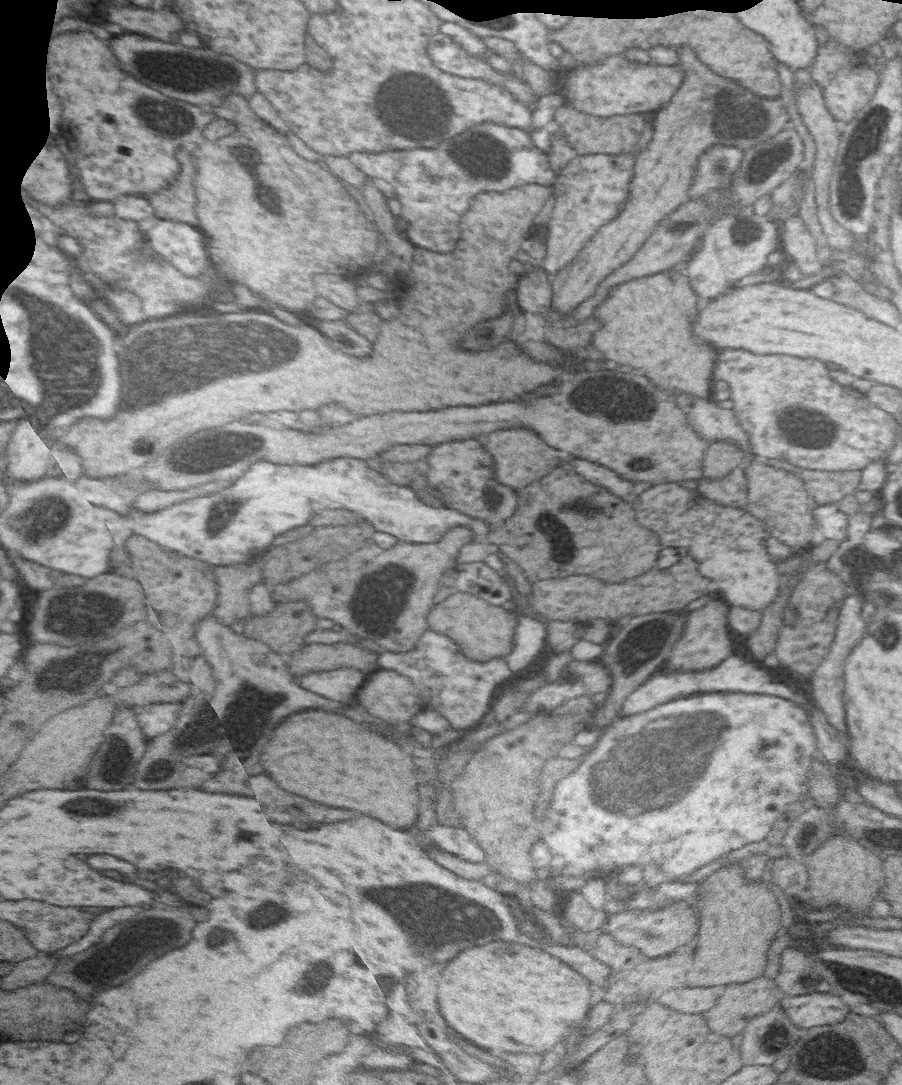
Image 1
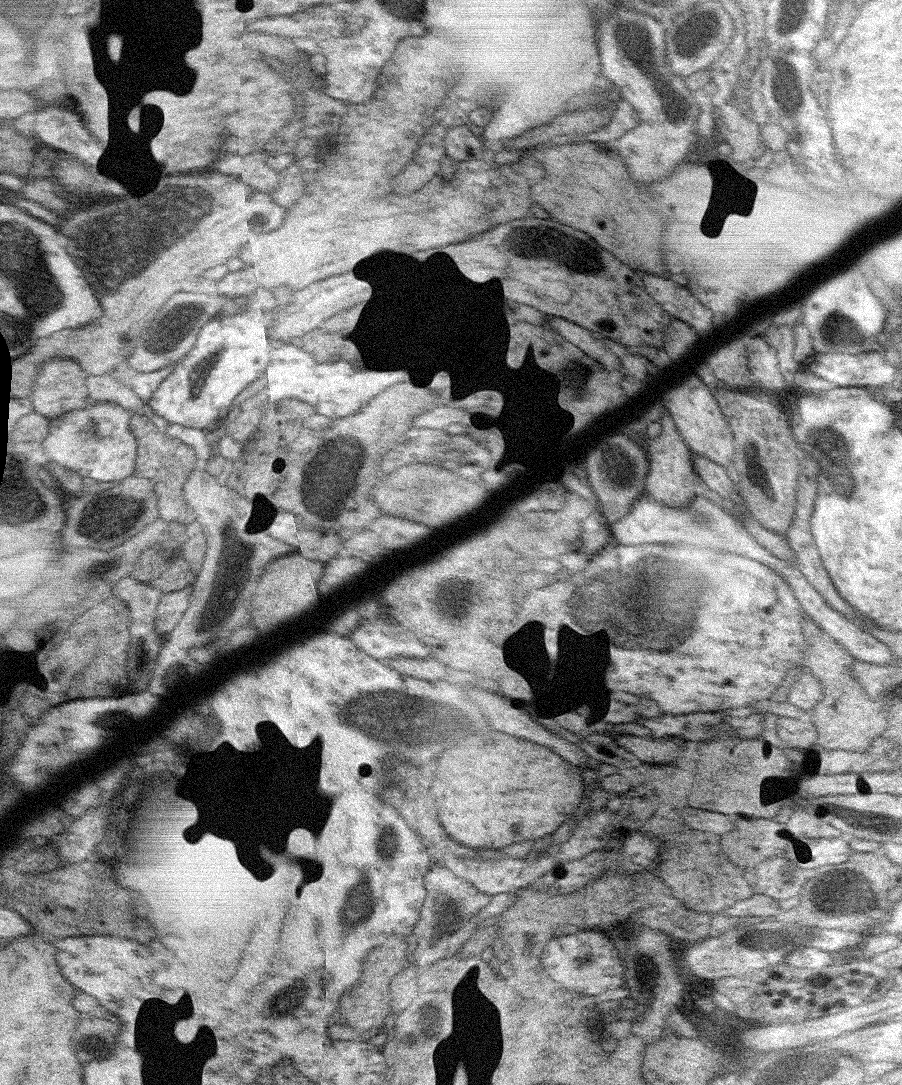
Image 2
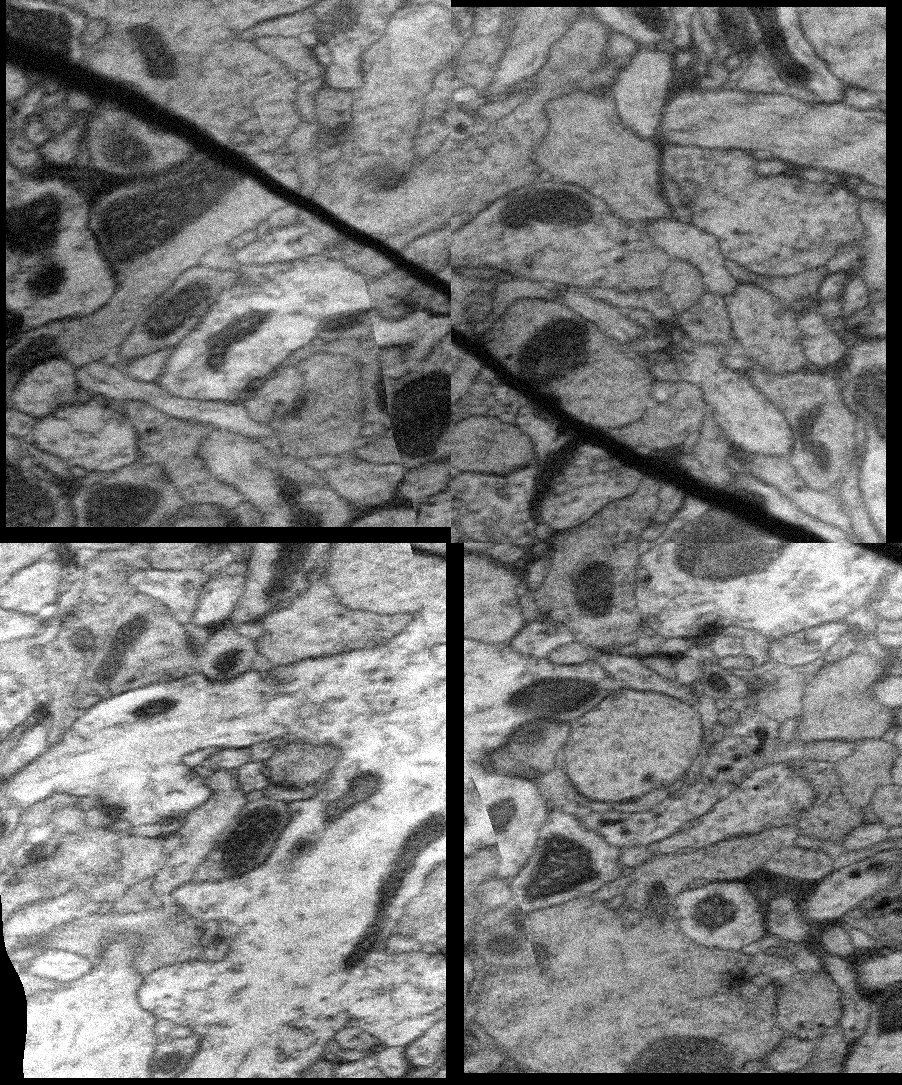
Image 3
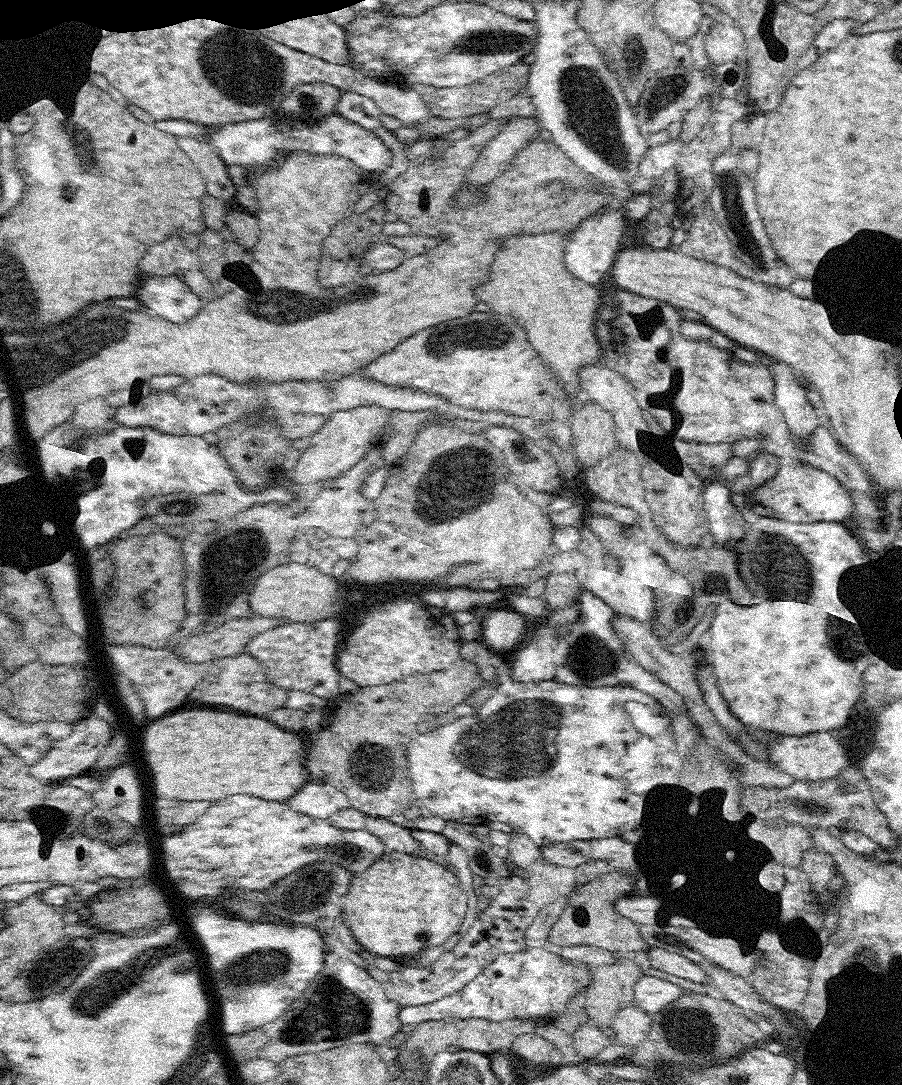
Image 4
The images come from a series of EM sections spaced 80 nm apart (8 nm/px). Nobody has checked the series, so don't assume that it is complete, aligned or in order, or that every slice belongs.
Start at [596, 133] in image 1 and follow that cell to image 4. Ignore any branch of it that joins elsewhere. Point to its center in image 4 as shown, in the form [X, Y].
[473, 100]

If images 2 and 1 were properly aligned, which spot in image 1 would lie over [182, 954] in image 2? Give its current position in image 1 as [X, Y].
[106, 1054]

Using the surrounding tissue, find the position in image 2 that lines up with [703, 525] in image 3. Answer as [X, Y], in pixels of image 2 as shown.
[635, 576]

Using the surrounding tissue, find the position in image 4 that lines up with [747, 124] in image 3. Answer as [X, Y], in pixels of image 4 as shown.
[686, 283]

